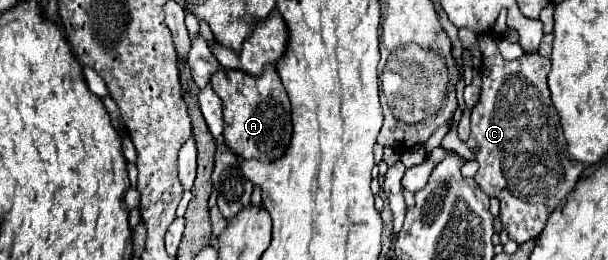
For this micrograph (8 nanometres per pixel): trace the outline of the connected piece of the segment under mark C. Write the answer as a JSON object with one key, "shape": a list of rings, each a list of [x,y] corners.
{"shape":[[[487,32],[487,34],[479,34],[479,36],[477,36],[479,50],[481,50],[481,54],[483,54],[483,66],[481,66],[483,86],[481,86],[479,102],[477,102],[475,108],[471,110],[471,138],[467,140],[467,146],[469,146],[471,150],[477,148],[477,152],[475,152],[475,158],[477,158],[477,162],[479,162],[479,170],[477,170],[477,174],[475,174],[477,186],[479,186],[487,196],[495,196],[495,198],[499,200],[499,206],[501,206],[499,218],[501,218],[501,224],[503,224],[505,232],[509,234],[511,240],[515,240],[517,244],[523,244],[523,242],[533,240],[533,238],[539,236],[539,232],[541,232],[543,226],[545,226],[547,214],[573,190],[577,178],[579,178],[581,172],[585,170],[585,164],[571,160],[571,156],[569,156],[569,152],[567,152],[567,144],[565,144],[565,136],[563,136],[563,130],[561,130],[561,124],[559,124],[559,116],[557,116],[557,110],[555,110],[555,106],[553,106],[553,102],[551,102],[549,88],[547,88],[547,74],[549,74],[549,68],[551,68],[549,58],[543,58],[543,56],[539,56],[537,52],[533,52],[533,54],[527,54],[527,52],[525,52],[525,54],[523,54],[521,58],[517,58],[517,60],[503,60],[501,54],[499,54],[499,50],[497,50],[497,40],[499,40],[499,36],[493,34],[493,32]]]}

